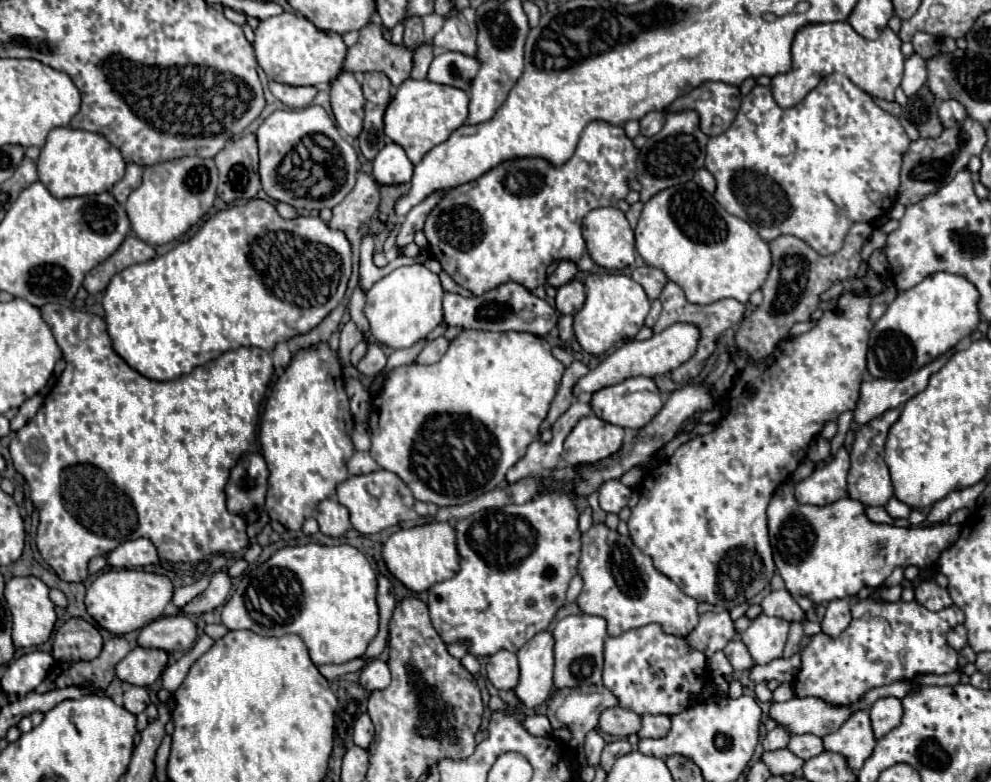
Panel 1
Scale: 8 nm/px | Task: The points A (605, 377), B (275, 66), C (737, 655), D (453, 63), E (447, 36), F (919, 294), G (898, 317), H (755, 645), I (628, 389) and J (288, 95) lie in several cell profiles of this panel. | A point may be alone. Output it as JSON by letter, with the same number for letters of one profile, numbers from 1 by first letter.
{"A":1,"B":2,"C":3,"D":4,"E":5,"F":6,"G":6,"H":7,"I":8,"J":9}

